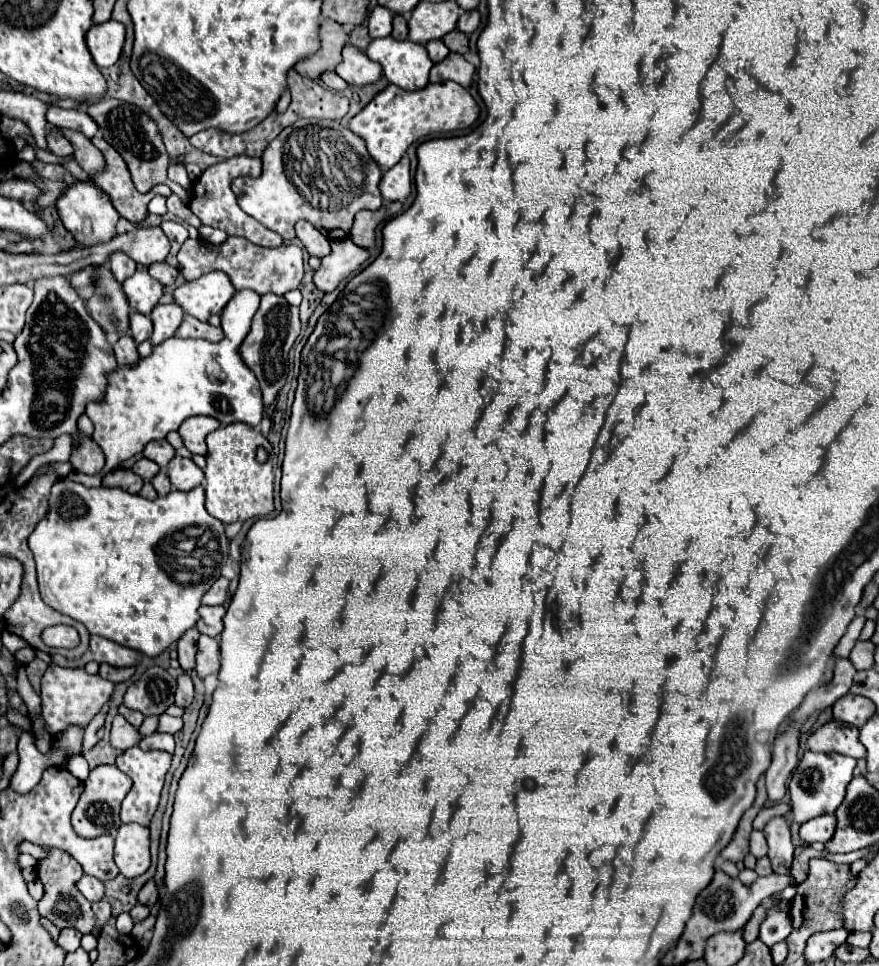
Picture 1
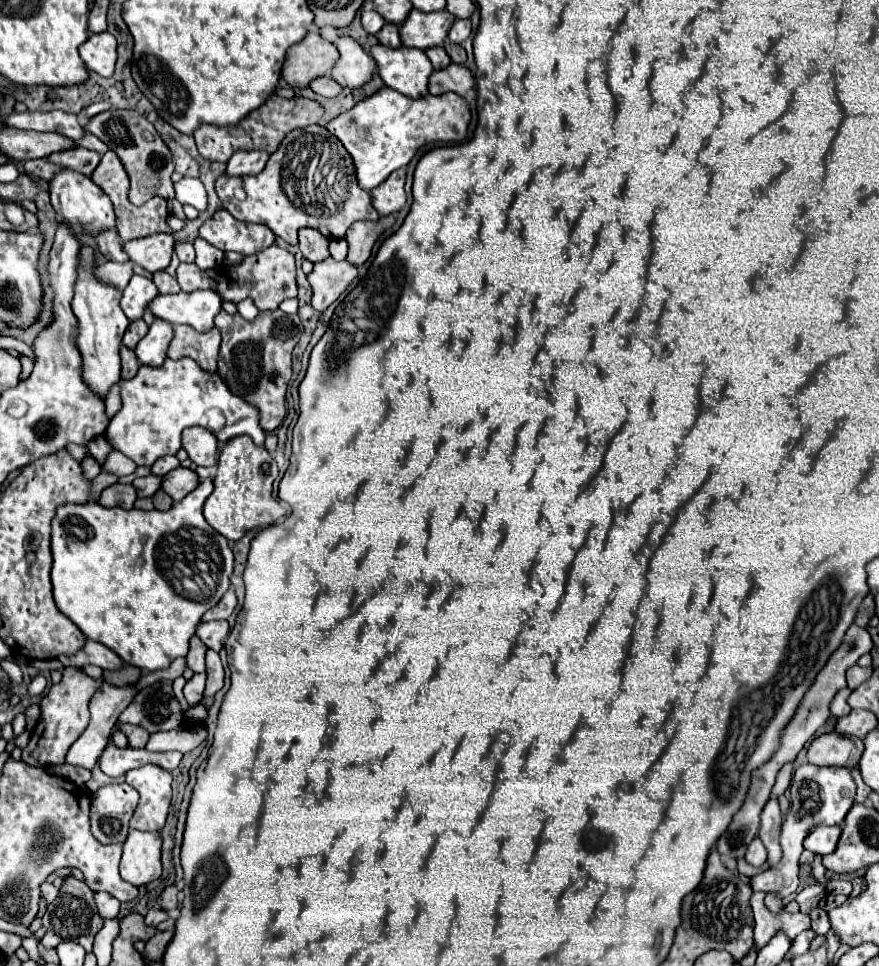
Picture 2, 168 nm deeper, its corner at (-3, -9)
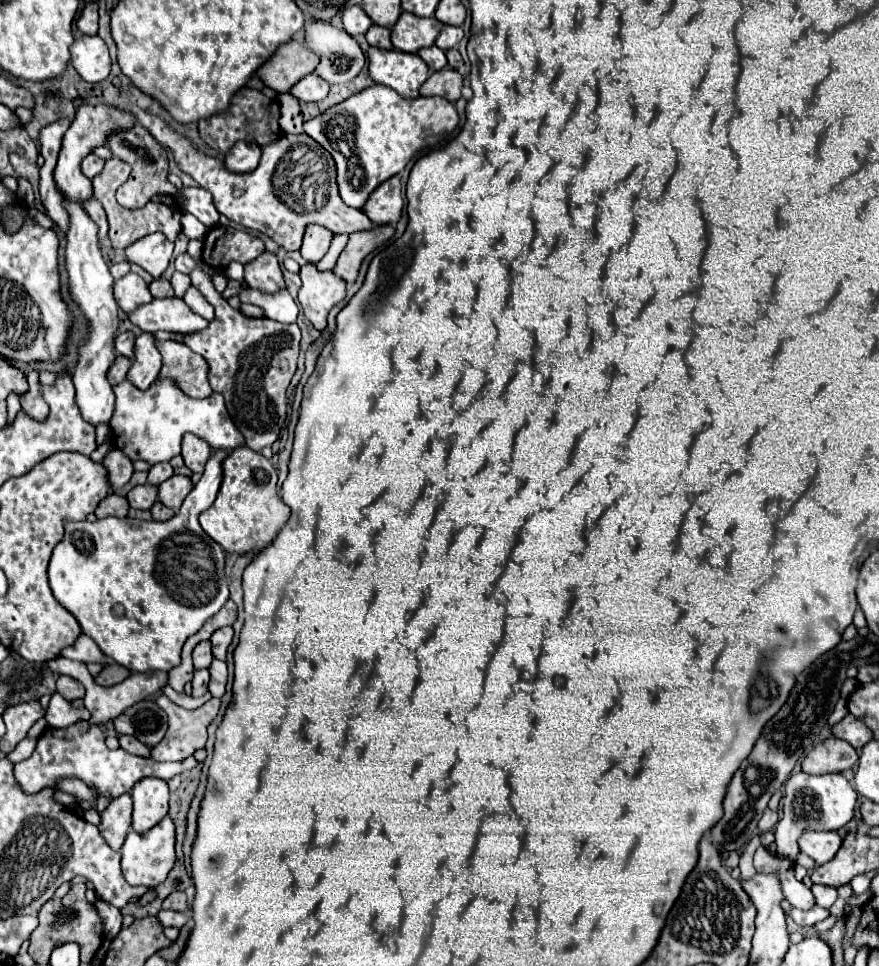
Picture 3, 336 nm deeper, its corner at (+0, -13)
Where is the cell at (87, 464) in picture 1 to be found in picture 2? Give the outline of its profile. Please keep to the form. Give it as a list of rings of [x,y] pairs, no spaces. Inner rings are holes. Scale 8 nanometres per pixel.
[[[112,452],[108,454],[106,458],[106,464],[104,464],[104,470],[116,474],[116,476],[128,476],[136,470],[136,464],[132,460],[128,460],[122,452]]]

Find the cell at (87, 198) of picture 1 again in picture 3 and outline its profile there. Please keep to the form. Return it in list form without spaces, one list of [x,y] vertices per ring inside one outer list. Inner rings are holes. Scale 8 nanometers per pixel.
[[[81,106],[77,110],[77,116],[75,120],[71,122],[69,130],[65,132],[63,136],[63,148],[59,152],[59,162],[55,166],[55,184],[57,184],[57,190],[61,192],[61,196],[65,200],[73,200],[73,202],[79,202],[83,204],[83,200],[87,202],[89,198],[93,198],[93,184],[87,176],[83,176],[79,164],[81,160],[95,148],[95,146],[103,146],[105,140],[107,140],[107,134],[111,130],[125,130],[125,128],[131,128],[135,124],[135,118],[131,114],[123,114],[119,112],[115,106]]]

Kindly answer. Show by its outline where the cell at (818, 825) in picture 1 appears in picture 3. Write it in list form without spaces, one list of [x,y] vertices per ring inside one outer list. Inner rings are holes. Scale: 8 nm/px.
[[[809,830],[799,840],[801,852],[811,856],[817,864],[829,862],[837,854],[839,846],[841,846],[841,836],[837,832],[815,832],[815,830]]]

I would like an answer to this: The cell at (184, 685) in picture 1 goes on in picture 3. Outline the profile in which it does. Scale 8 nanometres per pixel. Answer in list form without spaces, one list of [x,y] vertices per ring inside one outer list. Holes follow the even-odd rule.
[[[195,670],[193,676],[193,698],[201,698],[207,692],[207,684],[209,684],[209,670]]]

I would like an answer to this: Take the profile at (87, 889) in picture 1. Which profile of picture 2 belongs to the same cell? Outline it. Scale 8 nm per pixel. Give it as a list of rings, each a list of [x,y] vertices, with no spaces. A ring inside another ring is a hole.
[[[94,892],[94,900],[96,900],[96,906],[98,906],[98,912],[100,916],[106,920],[106,918],[116,918],[118,912],[120,912],[120,902],[106,894],[106,892]]]

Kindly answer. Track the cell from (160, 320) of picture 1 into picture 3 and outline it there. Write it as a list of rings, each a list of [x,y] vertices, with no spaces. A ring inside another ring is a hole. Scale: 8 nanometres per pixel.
[[[143,332],[135,340],[135,362],[127,374],[127,380],[137,384],[137,388],[145,390],[159,376],[161,370],[161,354],[155,346],[155,336]]]

